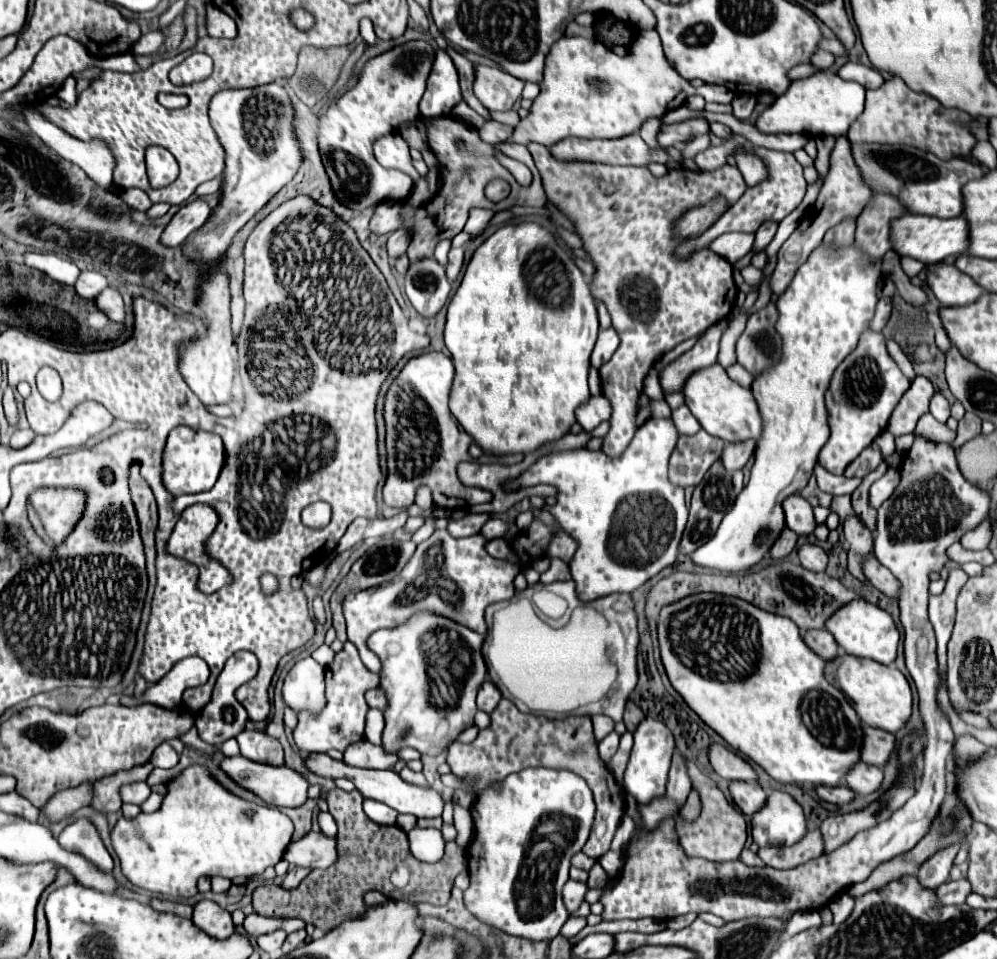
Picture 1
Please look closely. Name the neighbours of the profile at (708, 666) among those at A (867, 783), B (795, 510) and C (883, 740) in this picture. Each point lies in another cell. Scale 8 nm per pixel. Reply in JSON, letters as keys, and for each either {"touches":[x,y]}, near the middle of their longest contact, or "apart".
{"A":{"touches":[849,770]},"B":"apart","C":{"touches":[862,741]}}

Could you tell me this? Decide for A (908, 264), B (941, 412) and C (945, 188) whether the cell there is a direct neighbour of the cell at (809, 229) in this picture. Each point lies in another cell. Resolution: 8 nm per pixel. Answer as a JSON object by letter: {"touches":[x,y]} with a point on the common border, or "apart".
{"A":"apart","B":"apart","C":{"touches":[859,169]}}

